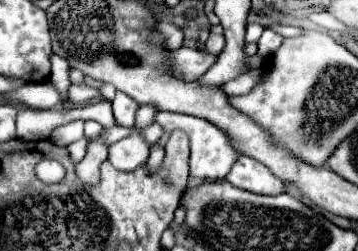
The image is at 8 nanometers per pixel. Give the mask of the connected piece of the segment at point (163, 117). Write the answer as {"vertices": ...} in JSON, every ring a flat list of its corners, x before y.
{"vertices":[[159,111,155,121,165,129,165,135,161,137,159,143,165,143,173,129,181,129,181,131,185,131,189,135,189,141,191,141,191,163,189,163,189,167,191,167,191,173,195,177,201,177,201,179,223,179,229,173,233,161,237,157,241,157,241,153,237,149,233,149,233,143,229,141,229,135,223,129,215,127,213,123,209,123,205,119,195,119,195,117,183,115,183,113]]}

